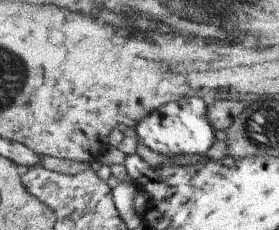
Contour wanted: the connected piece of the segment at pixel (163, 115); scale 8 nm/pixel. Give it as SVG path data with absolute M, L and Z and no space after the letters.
M184 98L180 102L168 103L144 118L135 130L140 135L141 144L166 157L176 154L205 155L216 142L216 129L208 118L206 102L202 98Z

